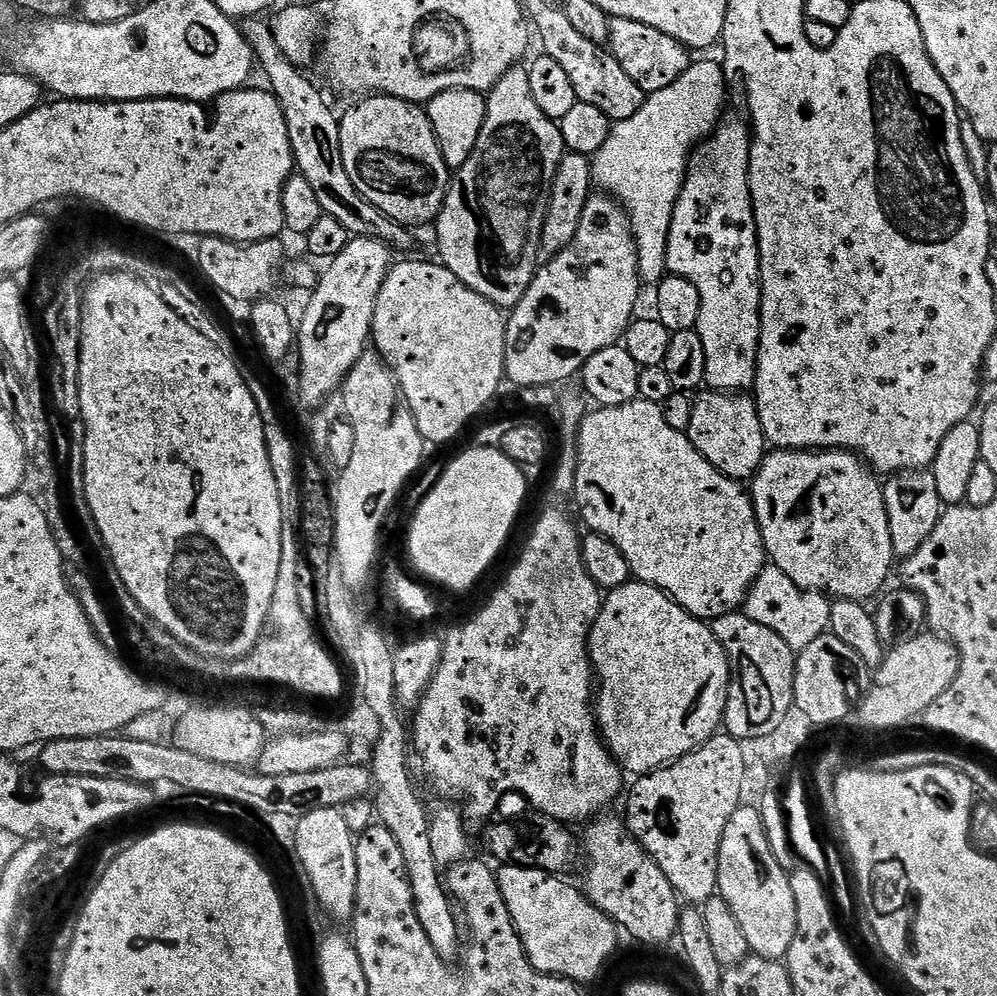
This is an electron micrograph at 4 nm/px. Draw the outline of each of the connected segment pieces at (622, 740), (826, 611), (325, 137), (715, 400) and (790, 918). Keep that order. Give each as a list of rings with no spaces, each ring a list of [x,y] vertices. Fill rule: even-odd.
[[[629,582],[618,586],[613,592],[603,597],[598,618],[592,624],[588,635],[588,658],[592,662],[592,670],[598,681],[598,691],[594,696],[594,711],[596,714],[596,726],[603,738],[608,751],[612,753],[617,764],[625,773],[639,778],[647,776],[649,772],[655,772],[657,768],[663,768],[665,764],[672,764],[675,760],[681,760],[686,754],[690,754],[695,748],[701,748],[712,736],[721,731],[724,722],[724,711],[728,701],[728,682],[730,673],[728,659],[718,642],[718,638],[712,633],[711,627],[705,621],[692,616],[678,601],[669,598],[665,592],[658,590],[649,584]]]
[[[773,564],[765,565],[752,583],[742,608],[752,621],[774,631],[795,652],[810,646],[830,629],[831,601],[823,593],[800,588]]]
[[[245,17],[239,25],[240,32],[246,38],[252,50],[253,59],[263,72],[268,75],[269,89],[282,106],[283,117],[286,118],[287,132],[290,134],[292,154],[296,160],[299,175],[310,182],[318,203],[322,205],[325,216],[342,222],[346,226],[349,237],[361,236],[374,238],[388,245],[393,250],[408,248],[412,244],[412,236],[405,225],[394,222],[384,216],[377,208],[350,182],[350,174],[346,174],[345,162],[342,159],[340,121],[326,102],[323,94],[300,72],[301,69],[289,62],[282,48],[274,38],[271,25],[261,17]]]
[[[701,391],[695,397],[694,414],[690,418],[690,426],[686,434],[693,446],[719,472],[737,482],[751,481],[766,455],[762,422],[758,418],[755,399],[748,394]]]
[[[740,807],[734,810],[734,818],[726,822],[718,854],[718,895],[733,911],[755,955],[779,961],[787,957],[790,942],[794,942],[794,930],[798,926],[798,910],[794,906],[794,890],[790,890],[790,873],[778,864],[759,808]]]

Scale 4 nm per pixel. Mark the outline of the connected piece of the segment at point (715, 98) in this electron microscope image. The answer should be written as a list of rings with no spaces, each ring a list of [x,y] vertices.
[[[697,59],[686,70],[686,74],[678,78],[678,82],[666,86],[666,90],[651,93],[645,99],[642,110],[638,110],[638,114],[625,120],[615,121],[606,142],[602,142],[602,150],[598,150],[596,155],[591,157],[593,185],[601,193],[612,197],[628,214],[628,220],[632,225],[632,236],[639,253],[639,273],[645,281],[659,282],[666,275],[668,267],[666,246],[674,206],[684,185],[684,174],[688,170],[688,162],[694,146],[707,140],[722,119],[722,113],[725,111],[723,110],[724,79],[726,73],[719,59]]]

